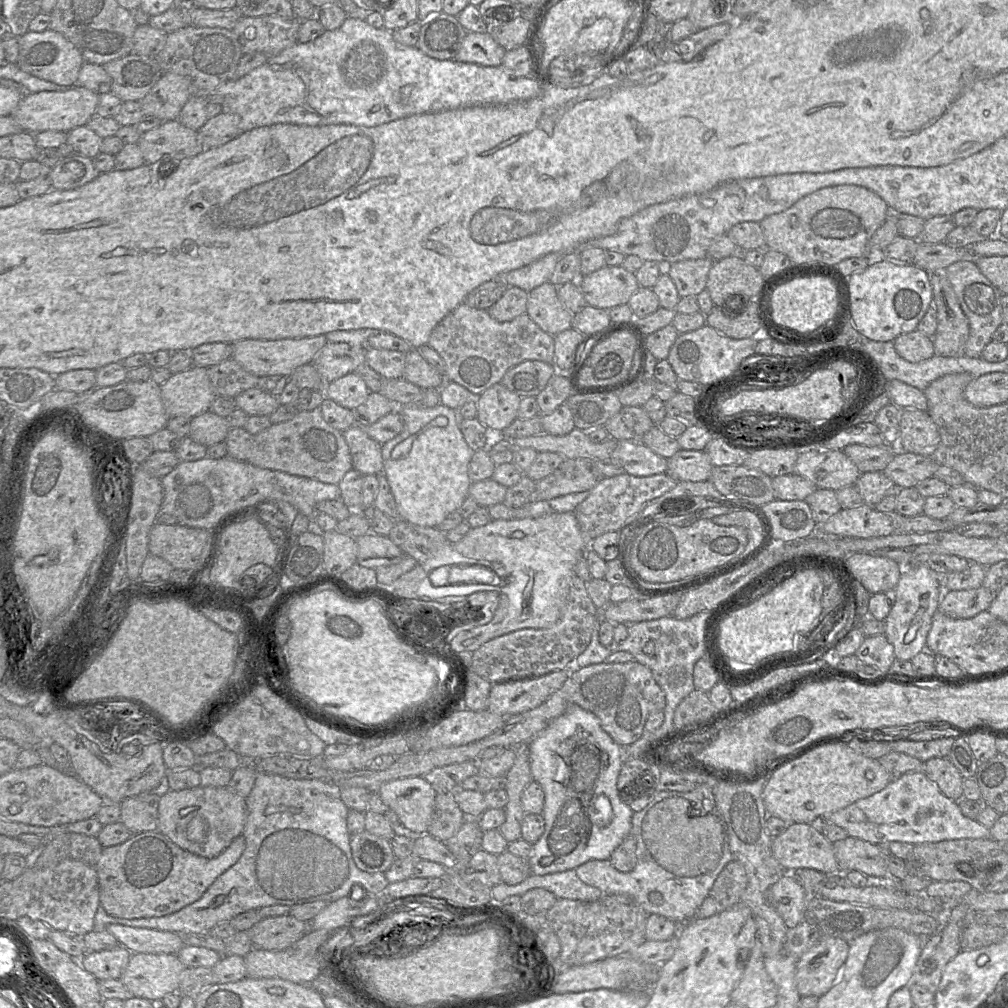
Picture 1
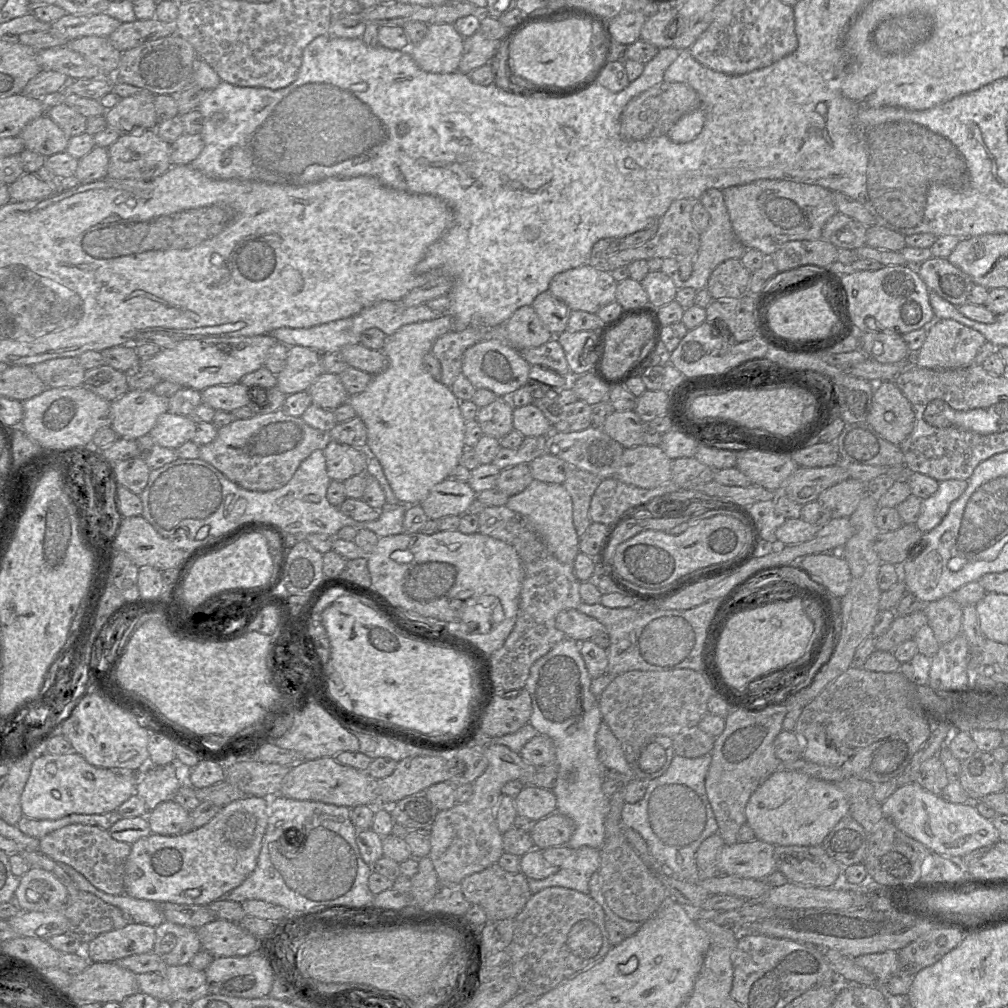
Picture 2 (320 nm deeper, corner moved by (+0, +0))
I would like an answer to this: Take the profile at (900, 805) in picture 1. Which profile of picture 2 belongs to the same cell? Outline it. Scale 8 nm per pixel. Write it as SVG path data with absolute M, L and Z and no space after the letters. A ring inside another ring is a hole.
M916 782L897 789L881 806L884 817L899 830L922 843L931 852L951 859L961 859L971 851L993 846L1000 841L992 821L981 816L973 802L950 803Z

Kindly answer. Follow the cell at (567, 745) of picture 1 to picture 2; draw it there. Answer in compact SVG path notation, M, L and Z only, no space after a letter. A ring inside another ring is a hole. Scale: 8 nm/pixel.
M564 638L531 666L525 684L532 700L532 714L528 723L538 731L538 734L549 736L555 744L557 778L552 792L556 798L556 812L569 817L575 824L575 830L567 843L573 850L581 846L601 850L605 837L605 819L610 811L610 798L602 790L608 769L599 760L596 747L596 733L602 722L602 714L599 700L591 692L591 681L592 678L580 653L580 644Z

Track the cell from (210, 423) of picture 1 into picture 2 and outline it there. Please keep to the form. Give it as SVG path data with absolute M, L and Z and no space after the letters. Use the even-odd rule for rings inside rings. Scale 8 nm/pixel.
M162 413L148 433L156 445L177 449L183 443L191 441L196 423L184 415Z

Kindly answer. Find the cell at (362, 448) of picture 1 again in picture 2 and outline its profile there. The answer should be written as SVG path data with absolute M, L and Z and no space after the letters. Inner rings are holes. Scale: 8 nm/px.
M330 441L323 449L327 473L331 480L345 481L366 472L369 453L365 448Z

